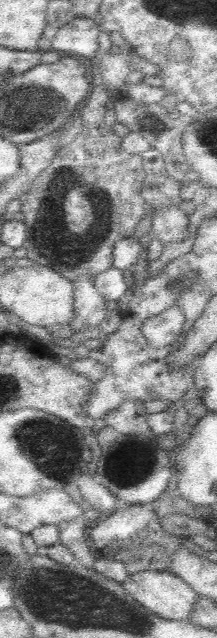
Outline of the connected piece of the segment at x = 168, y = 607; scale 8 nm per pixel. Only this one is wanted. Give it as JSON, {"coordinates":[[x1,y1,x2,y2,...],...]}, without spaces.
{"coordinates":[[147,569,147,571,139,571,139,573,129,574,129,577,123,581,124,590,139,605,149,610,151,614,157,614,165,620,172,621,189,621,193,612,193,605,197,601,197,592,187,585,178,575,172,571,157,571,156,569]]}

